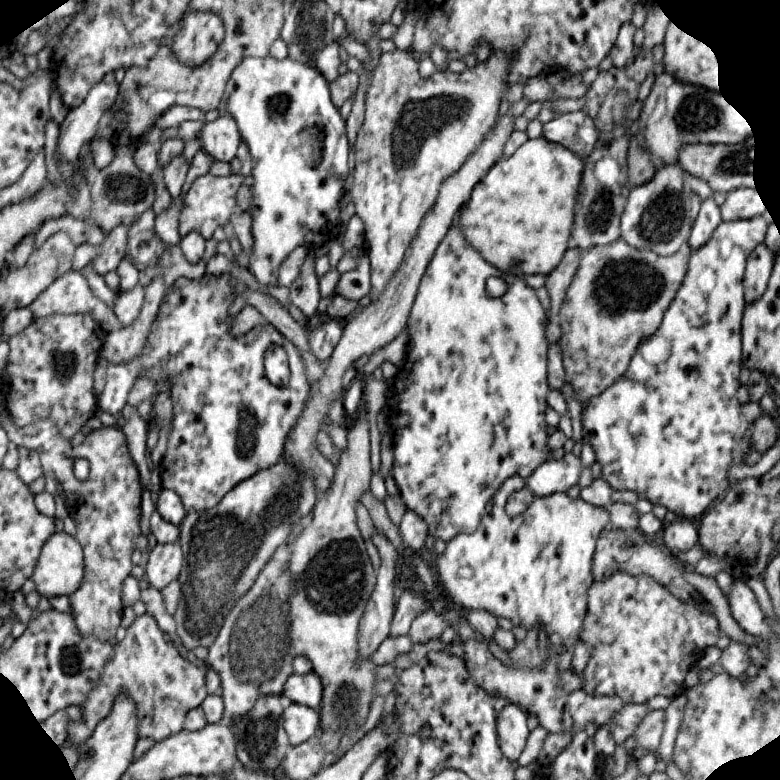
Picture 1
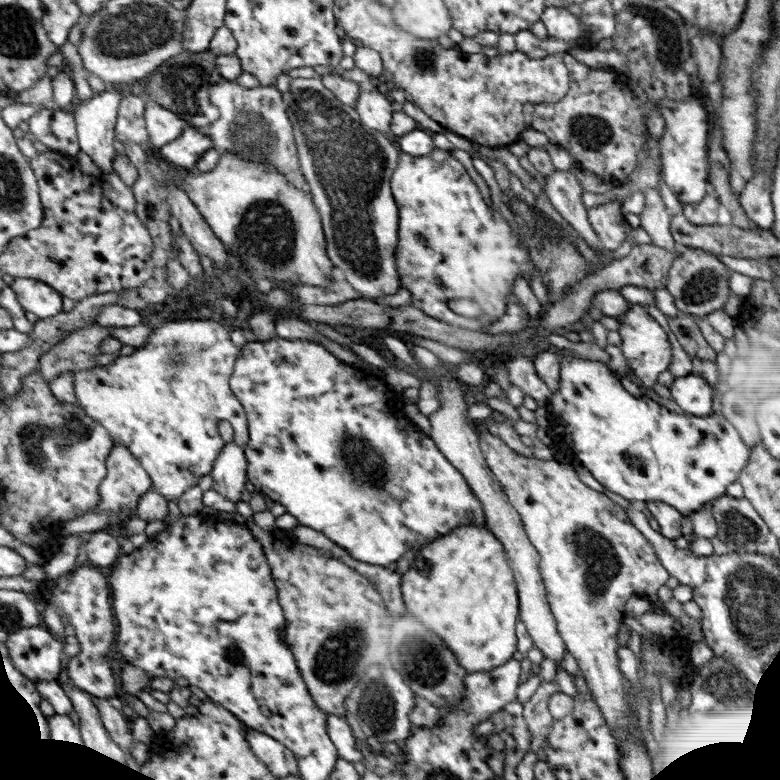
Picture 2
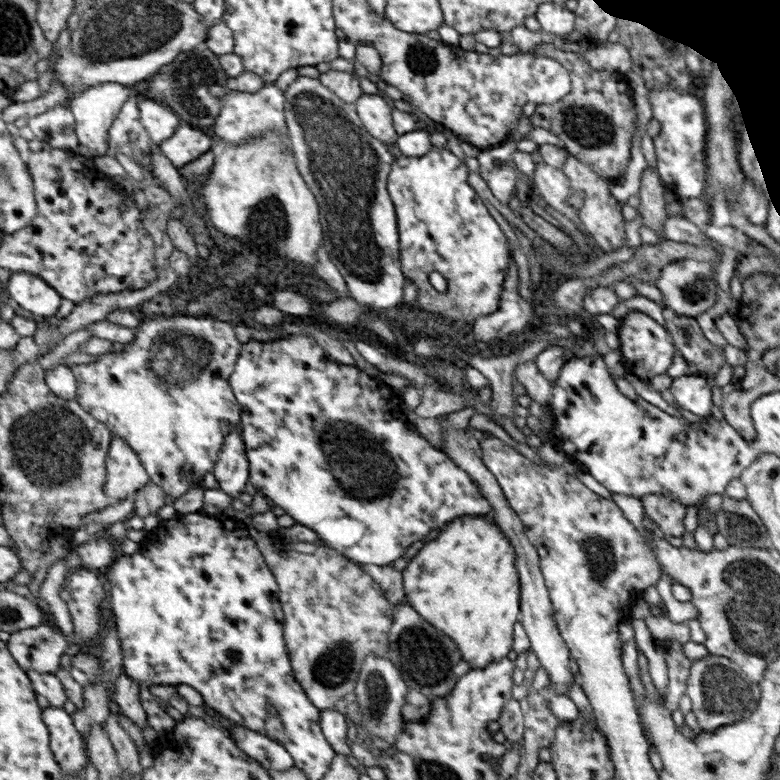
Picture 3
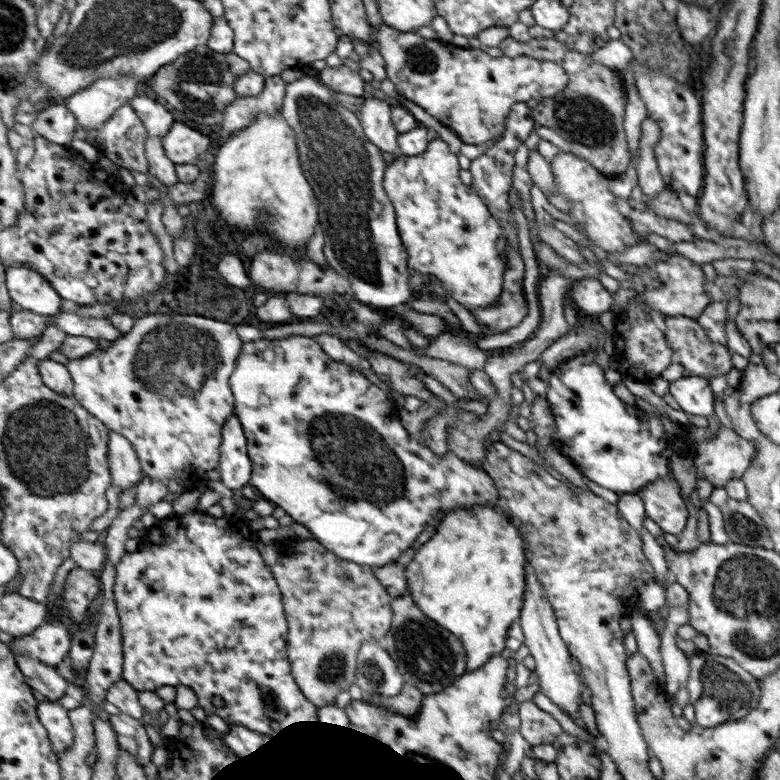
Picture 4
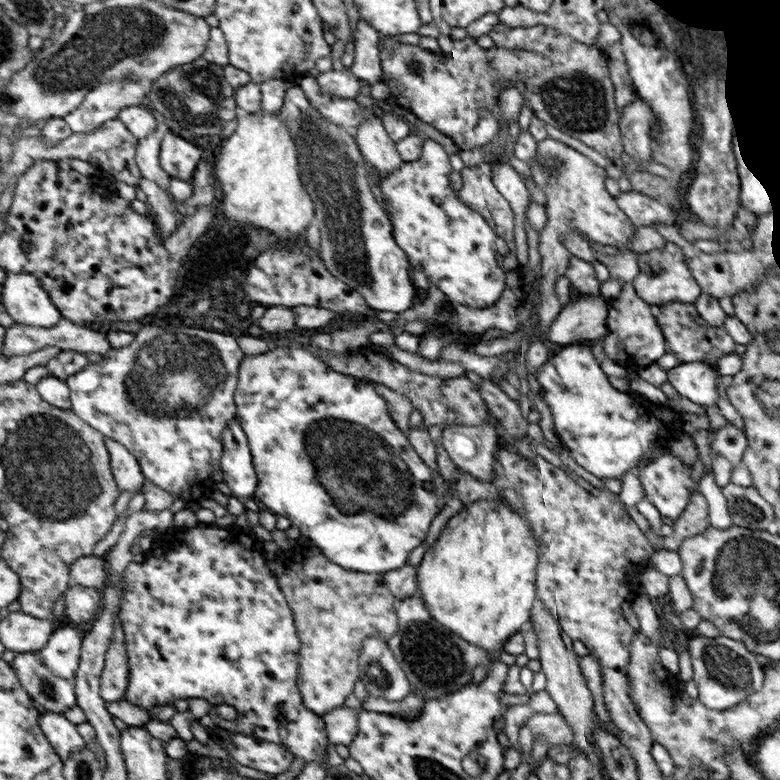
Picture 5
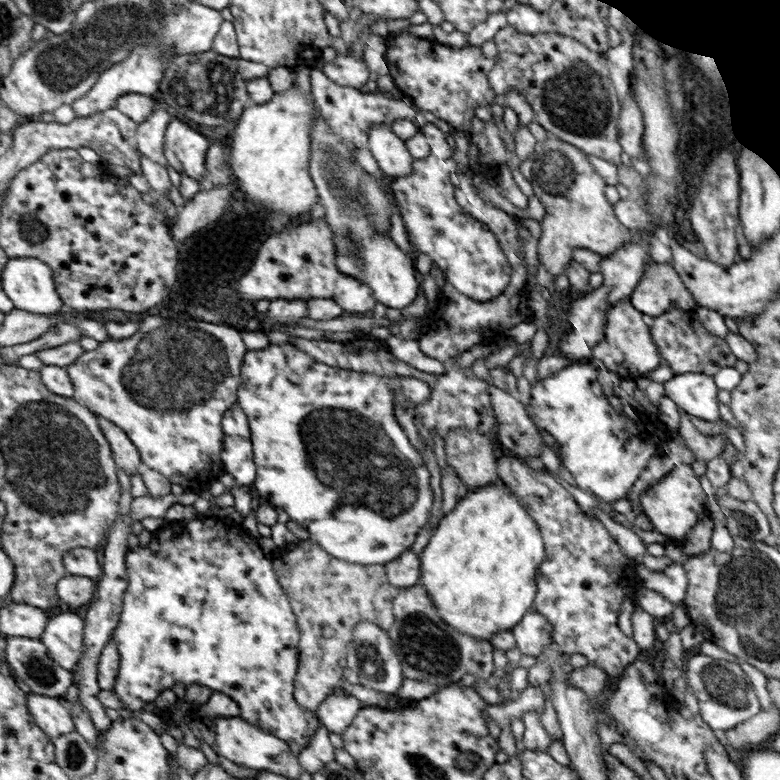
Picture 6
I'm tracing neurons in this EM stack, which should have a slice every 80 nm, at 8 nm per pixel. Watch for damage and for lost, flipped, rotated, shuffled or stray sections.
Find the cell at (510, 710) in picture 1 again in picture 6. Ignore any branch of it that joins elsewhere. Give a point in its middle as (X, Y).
(31, 283)

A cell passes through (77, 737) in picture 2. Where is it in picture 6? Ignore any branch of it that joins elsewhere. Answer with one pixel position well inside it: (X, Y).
(51, 715)

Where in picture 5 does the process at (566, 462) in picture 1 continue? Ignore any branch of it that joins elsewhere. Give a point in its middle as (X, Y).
(239, 462)

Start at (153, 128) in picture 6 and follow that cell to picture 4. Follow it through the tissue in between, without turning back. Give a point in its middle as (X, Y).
(162, 167)

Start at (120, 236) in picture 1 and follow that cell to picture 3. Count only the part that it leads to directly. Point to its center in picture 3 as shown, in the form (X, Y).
(652, 209)

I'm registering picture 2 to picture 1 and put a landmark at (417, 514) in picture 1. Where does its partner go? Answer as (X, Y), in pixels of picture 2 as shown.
(272, 343)

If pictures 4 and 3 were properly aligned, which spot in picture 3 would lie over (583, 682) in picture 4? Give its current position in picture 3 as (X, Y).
(583, 682)

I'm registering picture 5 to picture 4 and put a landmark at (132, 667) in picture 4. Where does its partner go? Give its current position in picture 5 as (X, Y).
(140, 681)

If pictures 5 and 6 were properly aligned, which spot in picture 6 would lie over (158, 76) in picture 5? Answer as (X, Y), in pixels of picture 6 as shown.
(168, 67)

